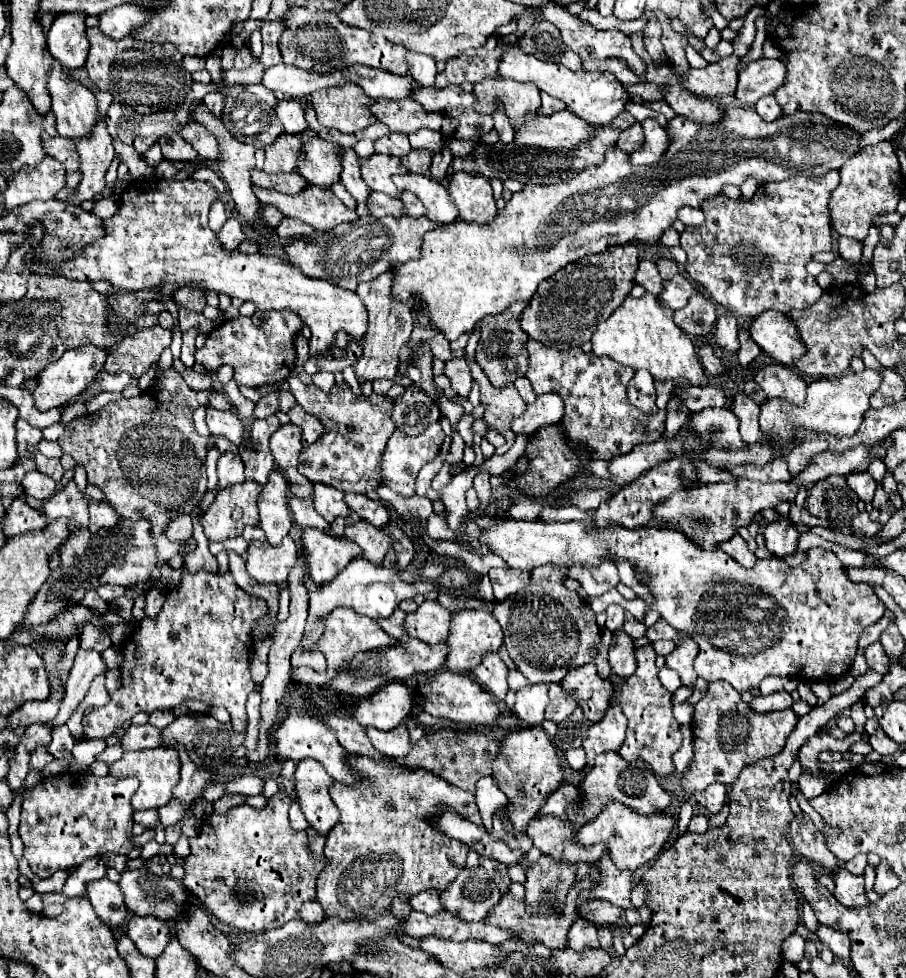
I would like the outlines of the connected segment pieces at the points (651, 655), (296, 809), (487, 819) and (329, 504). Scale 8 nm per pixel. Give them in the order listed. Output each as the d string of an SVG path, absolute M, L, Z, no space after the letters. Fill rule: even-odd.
M646 644L642 648L636 648L636 672L622 682L620 688L620 706L628 720L626 740L618 748L618 754L624 760L644 760L648 762L658 776L670 776L674 772L672 754L682 746L682 732L680 724L672 716L672 694L660 686L656 686L658 668L656 668L656 652L652 644ZM658 688L658 692L656 692Z
M292 800L292 804L290 804L290 822L292 822L294 830L306 830L310 826L308 820L300 814L300 806L296 804L296 800Z
M484 776L480 782L476 782L476 792L474 792L474 798L476 798L476 806L480 810L480 816L482 816L482 824L486 830L492 830L492 816L494 812L504 806L508 802L506 794L494 784L492 776Z
M316 484L314 486L314 508L320 516L324 516L328 522L336 520L338 516L350 516L350 508L344 504L344 492L326 486L326 484Z

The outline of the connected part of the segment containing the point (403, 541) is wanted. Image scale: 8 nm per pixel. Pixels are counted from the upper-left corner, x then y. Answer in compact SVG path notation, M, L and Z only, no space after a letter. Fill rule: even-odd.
M364 520L346 528L346 538L356 542L364 550L364 558L372 564L382 564L390 548L398 552L400 568L407 568L414 558L413 540L400 528L393 525L376 528Z

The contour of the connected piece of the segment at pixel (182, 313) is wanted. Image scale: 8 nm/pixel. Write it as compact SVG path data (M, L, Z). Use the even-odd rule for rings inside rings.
M178 306L178 322L180 322L180 330L182 332L186 332L190 328L196 328L200 324L204 324L204 334L208 334L214 328L210 324L210 320L204 318L204 314L196 314L196 312L192 312L188 308L180 308L180 306Z

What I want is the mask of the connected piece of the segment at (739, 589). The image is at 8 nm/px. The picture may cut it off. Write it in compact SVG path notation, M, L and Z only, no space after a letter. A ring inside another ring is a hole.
M502 520L500 524L494 524L490 526L488 530L482 530L480 532L480 544L486 544L490 548L490 552L494 552L496 556L500 556L508 566L516 568L516 570L532 570L536 566L544 566L544 564L554 564L554 566L566 566L566 568L572 568L574 564L584 564L584 566L594 566L594 564L600 564L602 558L610 558L610 556L616 556L616 558L624 558L628 560L632 566L640 568L640 570L646 570L652 578L650 582L646 582L644 586L654 594L654 602L650 608L658 610L662 614L662 618L674 626L678 632L694 638L700 646L700 654L694 662L694 668L698 672L700 678L704 678L706 682L714 682L714 680L724 680L728 684L732 684L738 692L746 692L750 688L756 688L760 686L760 682L766 678L766 676L794 676L794 678L810 678L810 680L824 680L824 678L836 678L836 676L842 676L846 674L852 664L854 664L854 658L856 658L856 652L858 652L858 636L864 632L866 626L878 622L886 610L886 606L878 600L878 596L874 594L874 588L868 586L868 584L856 584L856 582L850 582L848 576L844 574L842 570L842 562L828 550L824 548L812 548L808 550L808 558L800 564L800 566L788 566L786 562L778 560L778 558L768 558L768 560L758 560L754 568L744 568L740 566L736 560L732 560L726 552L722 552L720 548L708 552L708 550L702 550L700 546L696 546L694 542L690 542L682 532L676 532L676 530L670 530L670 528L654 528L654 526L640 526L640 528L634 528L634 530L628 530L628 528L622 528L622 526L610 526L610 528L596 528L594 526L594 532L584 532L584 524L582 522L540 522L540 520L534 520L534 522L520 522L520 520Z

